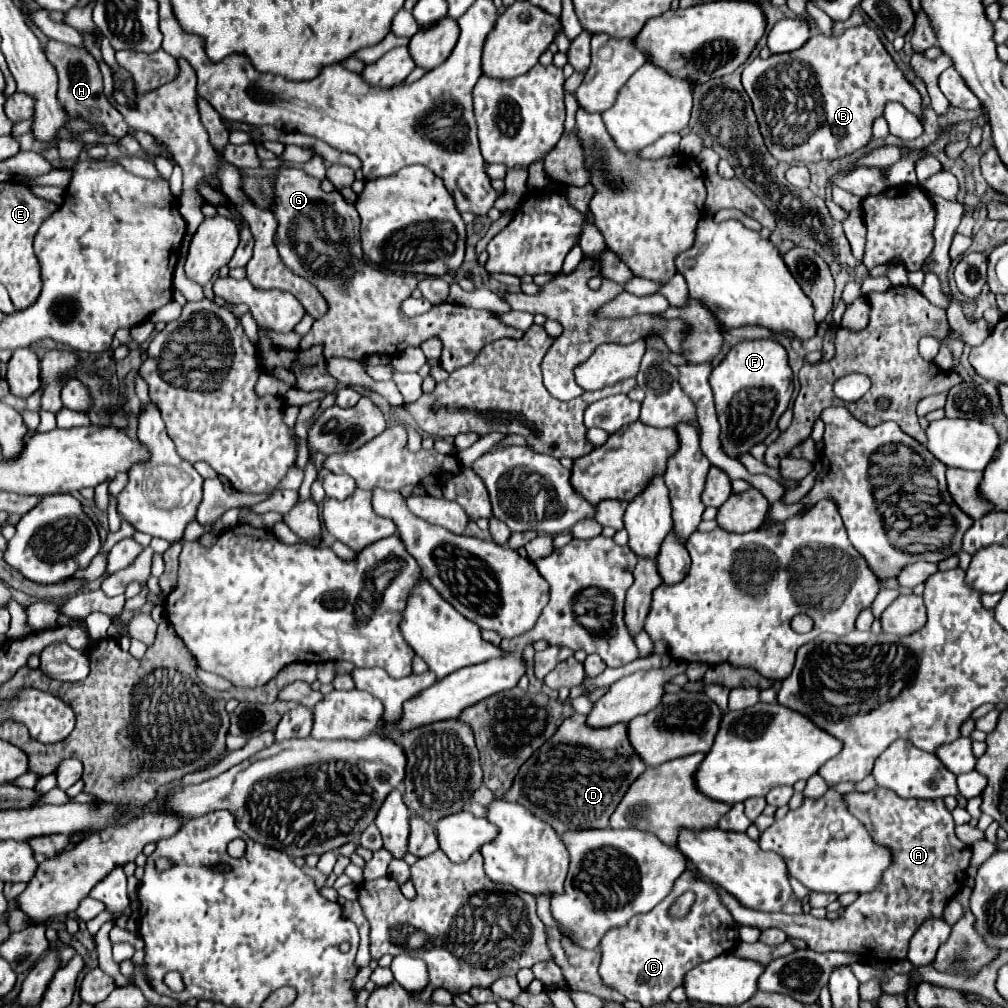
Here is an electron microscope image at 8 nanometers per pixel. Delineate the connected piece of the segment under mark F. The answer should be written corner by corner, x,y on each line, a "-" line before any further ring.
746,339
734,345
722,363
714,367
710,385
714,391
718,421
722,425
720,441
730,457
748,453
752,445
764,441
774,429
792,397
792,369
786,349
774,339

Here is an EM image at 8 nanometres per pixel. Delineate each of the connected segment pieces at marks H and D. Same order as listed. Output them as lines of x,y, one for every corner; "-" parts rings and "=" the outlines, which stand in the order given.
50,39
46,45
46,57
58,71
58,79
60,79
58,99
68,111
70,119
82,117
92,123
102,123
108,129
108,135
114,135
114,137
124,137
128,133
128,125
122,113
116,107
112,107
110,101
104,97
104,85
102,85
102,73
100,73
98,61
94,61
94,57
86,49
=
572,715
558,727
554,737
522,765
512,789
502,799
524,805
558,835
572,829
602,829
608,827
616,805
644,769
644,761
636,757
628,741
628,723
592,729
586,725
586,715

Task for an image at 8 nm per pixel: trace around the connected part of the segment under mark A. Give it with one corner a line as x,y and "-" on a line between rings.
884,787
868,793
852,791
844,795
844,799
850,813
864,823
874,841
892,849
894,863
886,869
878,889
872,893
862,893
836,921
816,919
812,915
764,913
748,909
740,905
740,901
734,901
734,897
722,891
718,885
712,887
720,893
720,899
724,905
728,905
732,917
736,917
740,925
758,929
778,927
788,937
804,939
808,947
818,953
854,951
862,957
878,961
906,959
908,943
916,929
930,917
942,917
944,907
962,887
964,871
970,865
972,851
954,835
954,819
952,813
944,807
942,799
902,799

